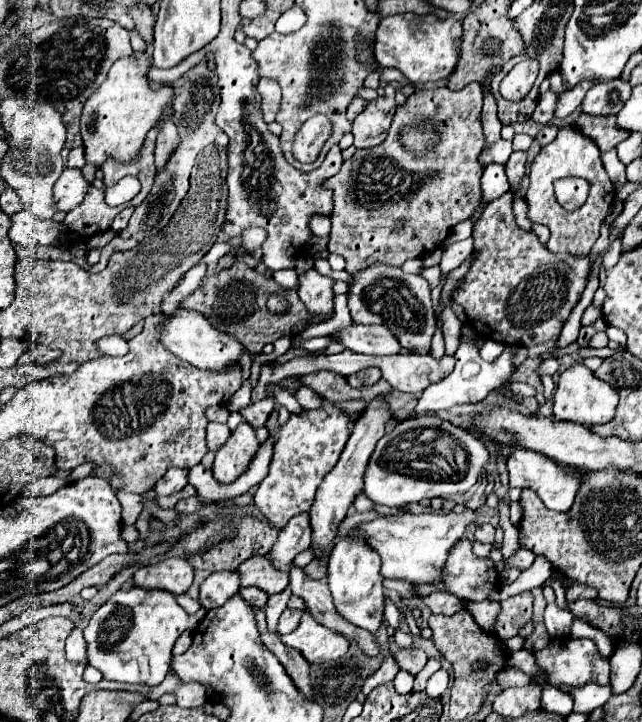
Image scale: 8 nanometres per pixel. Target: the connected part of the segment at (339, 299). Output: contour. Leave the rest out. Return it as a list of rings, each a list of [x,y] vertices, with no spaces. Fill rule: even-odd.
[[[345,294],[334,295],[334,313],[329,321],[320,324],[314,324],[295,335],[292,340],[292,348],[297,348],[305,340],[313,337],[326,336],[336,331],[342,330],[353,323],[350,311],[347,306],[347,297]]]

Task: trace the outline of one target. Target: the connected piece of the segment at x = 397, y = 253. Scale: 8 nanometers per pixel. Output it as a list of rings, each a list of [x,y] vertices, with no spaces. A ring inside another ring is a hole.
[[[470,83],[462,91],[442,89],[428,89],[422,93],[414,93],[406,99],[404,105],[398,105],[388,131],[388,137],[378,147],[356,149],[356,153],[342,163],[342,169],[330,177],[322,187],[334,191],[334,213],[332,213],[332,233],[328,241],[328,251],[338,253],[346,259],[346,271],[360,271],[362,267],[372,265],[374,261],[384,261],[390,265],[402,265],[408,259],[420,257],[422,253],[430,253],[444,243],[450,229],[466,221],[480,203],[480,177],[482,165],[478,163],[478,155],[484,147],[484,135],[480,125],[480,111],[482,111],[482,87],[480,83]],[[416,117],[432,117],[436,123],[446,121],[442,127],[442,141],[438,143],[436,151],[426,153],[424,157],[416,157],[408,153],[402,143],[398,143],[400,125],[414,121]],[[404,219],[404,231],[394,233],[392,225]]]

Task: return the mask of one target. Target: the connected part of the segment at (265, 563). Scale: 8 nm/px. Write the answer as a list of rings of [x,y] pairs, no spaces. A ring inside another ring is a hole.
[[[262,555],[250,557],[246,563],[242,563],[242,567],[238,567],[238,571],[240,571],[242,587],[254,585],[254,587],[260,587],[262,591],[266,591],[268,595],[280,593],[288,585],[288,573],[274,569],[270,559],[262,557]]]

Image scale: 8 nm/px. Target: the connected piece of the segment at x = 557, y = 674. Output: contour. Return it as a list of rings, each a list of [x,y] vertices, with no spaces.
[[[552,639],[534,657],[536,657],[536,663],[542,667],[542,671],[548,673],[548,677],[554,685],[582,687],[588,681],[594,681],[594,683],[600,683],[600,685],[610,683],[610,661],[604,659],[598,653],[596,643],[592,639],[566,639],[564,643],[558,641],[558,639]]]

